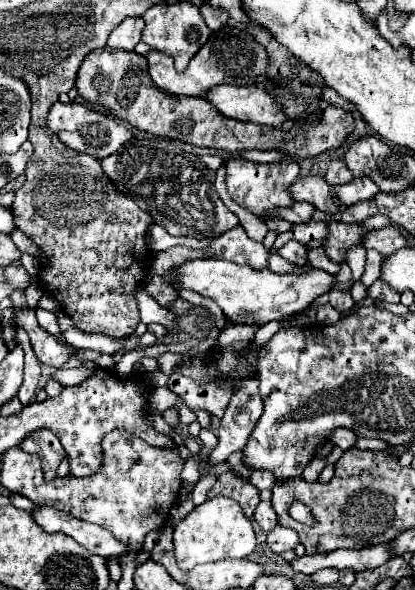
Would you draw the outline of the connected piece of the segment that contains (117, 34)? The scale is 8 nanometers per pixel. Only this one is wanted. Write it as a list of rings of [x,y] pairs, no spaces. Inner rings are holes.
[[[127,17],[109,35],[109,43],[107,45],[111,49],[133,51],[135,45],[141,41],[141,29],[143,29],[143,19],[141,17]]]

